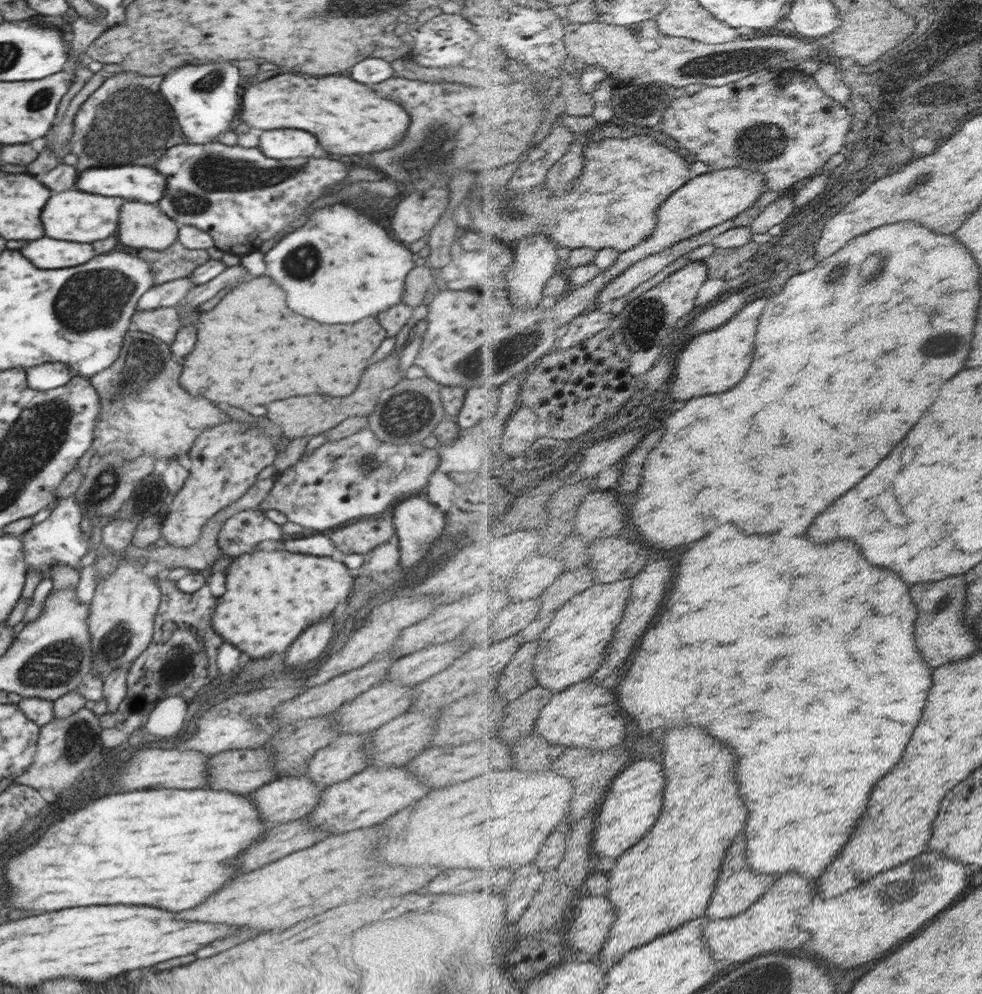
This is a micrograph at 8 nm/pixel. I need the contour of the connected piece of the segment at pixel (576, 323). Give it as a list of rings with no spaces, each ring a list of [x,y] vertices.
[[[595,307],[587,314],[579,316],[569,325],[568,334],[558,342],[558,346],[562,349],[569,349],[585,340],[594,338],[619,317],[615,317],[612,313],[602,312],[600,308]]]

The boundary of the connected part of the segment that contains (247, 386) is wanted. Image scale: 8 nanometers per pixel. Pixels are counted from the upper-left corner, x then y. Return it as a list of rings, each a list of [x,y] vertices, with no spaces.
[[[268,276],[249,278],[250,282],[238,284],[226,298],[210,312],[200,313],[198,324],[198,342],[196,348],[185,357],[179,385],[190,390],[192,396],[206,396],[214,404],[234,404],[234,408],[254,408],[256,404],[268,404],[272,400],[306,396],[306,394],[330,394],[330,396],[348,396],[356,386],[362,370],[370,364],[376,348],[384,340],[386,332],[374,316],[342,326],[326,326],[304,316],[298,316],[284,304],[272,306],[272,296],[282,296],[282,290],[270,290],[266,282],[272,282]]]

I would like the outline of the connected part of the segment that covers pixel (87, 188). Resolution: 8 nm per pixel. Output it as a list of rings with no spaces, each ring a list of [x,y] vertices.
[[[146,166],[88,168],[80,174],[76,188],[90,194],[148,203],[158,202],[165,195],[166,179],[161,172]]]

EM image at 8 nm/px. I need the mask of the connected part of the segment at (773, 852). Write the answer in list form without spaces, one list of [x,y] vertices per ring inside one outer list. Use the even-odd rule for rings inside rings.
[[[726,524],[722,528],[716,528],[708,538],[700,540],[684,556],[672,596],[666,602],[666,608],[662,608],[660,620],[656,620],[658,634],[656,628],[650,628],[650,632],[646,634],[642,650],[636,654],[636,662],[630,668],[630,674],[624,676],[626,680],[616,688],[617,697],[628,717],[634,716],[638,720],[640,732],[644,734],[652,734],[660,728],[674,730],[674,728],[684,728],[686,724],[694,724],[710,728],[710,732],[718,740],[734,746],[740,760],[738,782],[742,784],[744,790],[742,794],[746,796],[746,804],[750,804],[750,828],[746,828],[746,838],[750,840],[748,852],[750,865],[760,874],[781,876],[788,872],[799,872],[806,878],[820,879],[826,870],[834,866],[836,860],[840,860],[841,852],[848,847],[850,839],[853,838],[852,830],[856,830],[854,822],[858,822],[868,810],[874,786],[886,774],[890,774],[904,758],[904,752],[924,716],[928,690],[932,686],[932,670],[926,666],[924,656],[918,648],[916,620],[918,620],[918,606],[914,604],[912,590],[906,584],[906,580],[902,580],[902,576],[894,570],[882,570],[880,566],[870,564],[856,542],[844,540],[818,546],[814,540],[808,538],[808,532],[804,536],[790,534],[788,530],[778,534],[756,532],[752,536],[746,536],[746,532],[740,530],[736,524]],[[738,558],[742,558],[742,568],[734,570],[734,562],[736,564],[740,562]],[[804,596],[808,596],[808,602],[802,602]],[[796,604],[800,612],[794,612]]]

